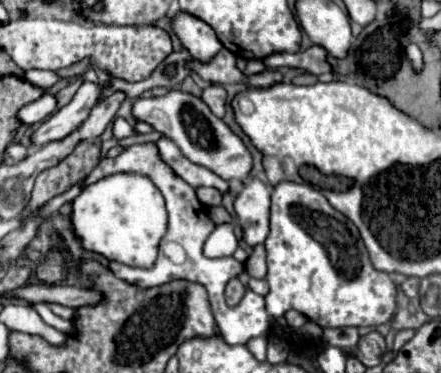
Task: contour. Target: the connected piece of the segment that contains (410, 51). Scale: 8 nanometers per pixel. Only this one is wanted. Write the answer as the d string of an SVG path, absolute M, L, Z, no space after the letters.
M413 42L407 44L407 56L409 56L413 68L421 70L421 66L423 66L423 62L421 62L421 48L417 44L413 44Z

